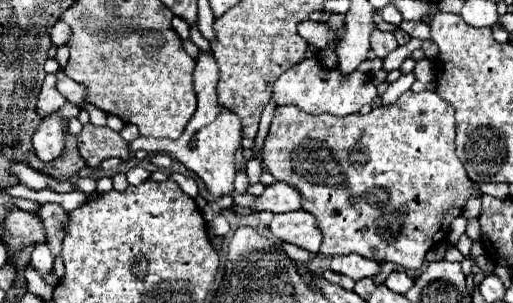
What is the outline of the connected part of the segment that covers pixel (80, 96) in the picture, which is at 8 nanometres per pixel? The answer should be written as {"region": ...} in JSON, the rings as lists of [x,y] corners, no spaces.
{"region":[[[58,71],[58,91],[74,105],[84,105],[86,103],[86,89],[84,85],[72,81],[70,77],[66,77],[62,71]]]}

